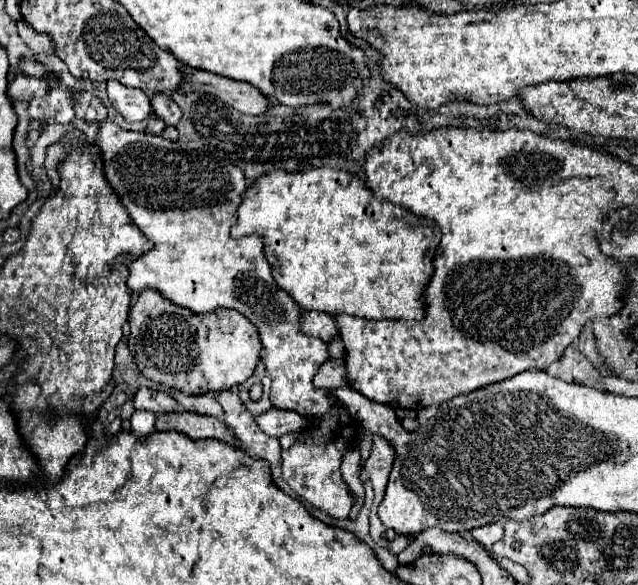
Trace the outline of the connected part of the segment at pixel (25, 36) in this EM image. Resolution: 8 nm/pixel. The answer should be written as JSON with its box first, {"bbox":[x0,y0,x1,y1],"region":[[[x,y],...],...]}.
{"bbox":[18,21,56,55],"region":[[[24,21],[18,23],[18,35],[20,39],[38,55],[38,53],[48,53],[54,55],[56,53],[56,43],[52,41],[50,35],[46,33],[36,33],[34,29],[30,29]]]}

